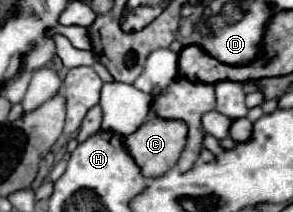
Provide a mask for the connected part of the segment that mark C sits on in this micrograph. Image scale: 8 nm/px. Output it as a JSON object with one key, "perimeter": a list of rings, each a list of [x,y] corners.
{"perimeter":[[[154,117],[154,119],[148,119],[146,123],[142,123],[138,127],[138,131],[134,131],[132,135],[126,135],[124,137],[124,147],[128,149],[130,157],[140,167],[142,175],[144,177],[154,177],[154,175],[162,175],[162,173],[170,171],[176,165],[176,161],[178,161],[178,157],[180,157],[180,153],[186,145],[186,133],[188,133],[186,123],[176,121],[176,119]]]}

